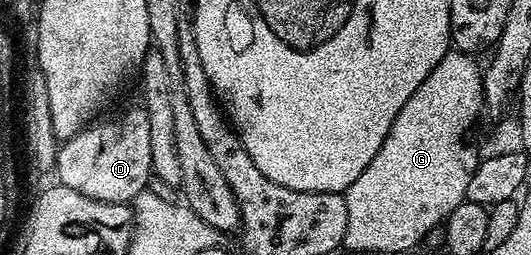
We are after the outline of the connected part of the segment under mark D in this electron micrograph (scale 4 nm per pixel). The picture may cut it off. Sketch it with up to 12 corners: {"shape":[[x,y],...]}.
{"shape":[[148,117],[89,124],[59,146],[59,184],[132,203],[153,176]]}

